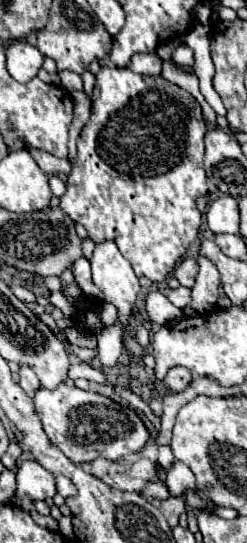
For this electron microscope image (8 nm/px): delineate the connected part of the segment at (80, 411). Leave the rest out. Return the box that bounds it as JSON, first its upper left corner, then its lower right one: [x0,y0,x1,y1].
[33,384,149,464]

